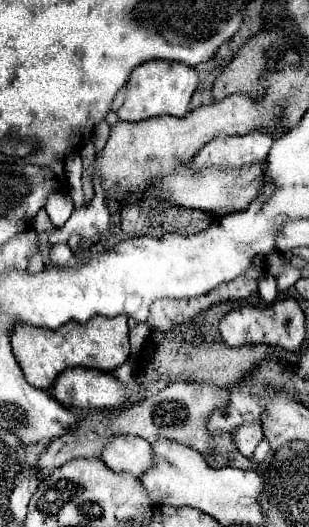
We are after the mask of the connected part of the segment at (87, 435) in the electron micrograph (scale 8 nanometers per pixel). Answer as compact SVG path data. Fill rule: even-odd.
M177 381L177 383L171 383L169 387L165 387L163 391L157 391L155 395L151 395L149 399L143 399L141 403L135 403L135 405L129 405L121 411L95 411L91 415L87 415L75 429L69 429L65 431L59 439L55 439L47 451L41 455L39 459L39 465L41 469L37 471L37 479L43 481L47 479L57 467L61 467L63 463L71 461L71 459L79 459L79 457L99 457L109 435L115 433L115 435L137 435L137 437L143 437L147 441L153 441L155 437L165 437L165 439L171 439L171 441L177 441L177 443L183 443L195 451L199 451L201 455L213 455L211 459L211 467L213 469L221 469L221 467L237 467L237 469L251 469L251 461L247 457L243 457L233 441L233 435L227 433L227 431L209 431L207 429L207 421L209 417L215 413L215 411L225 411L227 409L227 403L229 403L229 391L227 389L221 389L221 387L213 387L213 385L207 385L207 383L189 383L189 381Z

